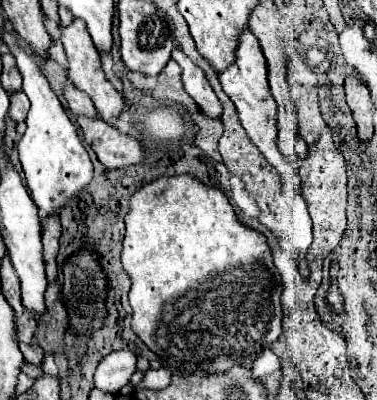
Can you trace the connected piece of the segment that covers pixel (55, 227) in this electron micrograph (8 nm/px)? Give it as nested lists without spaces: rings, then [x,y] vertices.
[[[48,216],[44,222],[44,232],[42,232],[42,258],[46,264],[46,276],[48,282],[56,278],[56,254],[58,254],[58,238],[60,238],[60,220],[58,216]]]

